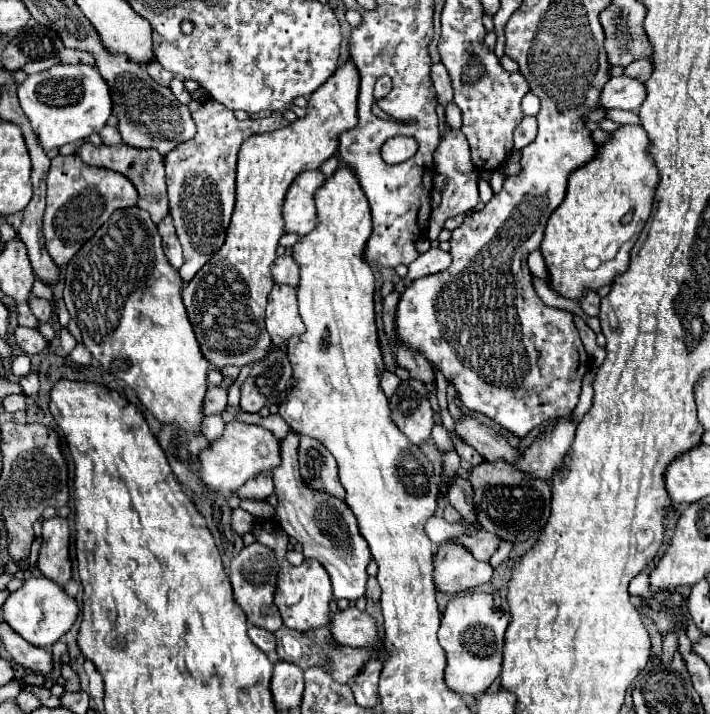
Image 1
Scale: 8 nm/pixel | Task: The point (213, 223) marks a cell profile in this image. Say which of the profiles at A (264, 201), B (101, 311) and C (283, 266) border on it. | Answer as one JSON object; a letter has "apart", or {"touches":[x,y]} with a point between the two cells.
{"A":{"touches":[234,196]},"B":{"touches":[180,277]},"C":"apart"}

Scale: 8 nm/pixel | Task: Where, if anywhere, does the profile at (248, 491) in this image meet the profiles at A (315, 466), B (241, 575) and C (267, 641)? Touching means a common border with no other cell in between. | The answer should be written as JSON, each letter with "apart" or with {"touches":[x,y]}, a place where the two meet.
{"A":"apart","B":"apart","C":"apart"}

